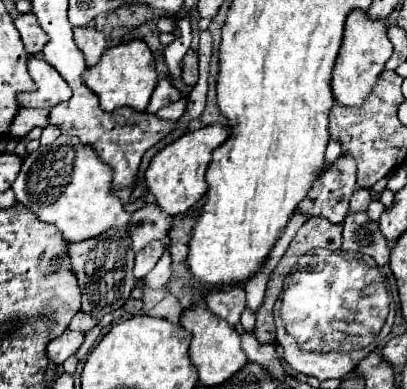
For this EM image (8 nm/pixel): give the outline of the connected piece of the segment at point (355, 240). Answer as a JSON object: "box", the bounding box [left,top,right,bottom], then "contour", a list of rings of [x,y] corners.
{"box":[342,211,390,267],"contour":[[[366,211],[362,213],[348,213],[344,219],[344,233],[342,233],[342,251],[354,251],[370,255],[378,267],[388,261],[390,245],[386,243],[384,235],[376,221],[370,221]]]}

